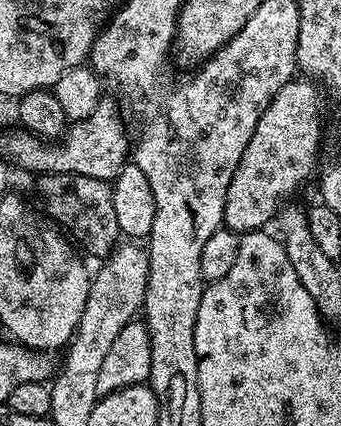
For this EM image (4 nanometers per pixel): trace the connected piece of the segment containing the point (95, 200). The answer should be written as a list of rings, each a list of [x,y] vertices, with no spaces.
[[[50,173],[40,174],[38,179],[39,195],[43,198],[44,205],[47,206],[48,212],[46,211],[46,214],[88,256],[91,254],[99,255],[98,257],[106,257],[115,250],[121,236],[117,225],[117,216],[113,210],[111,183],[108,180],[98,179],[97,177],[53,175]]]

